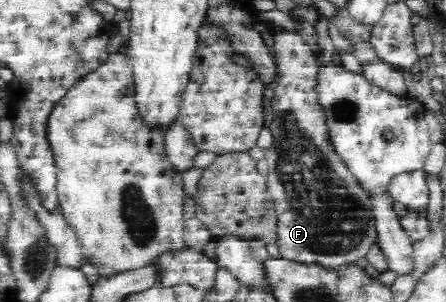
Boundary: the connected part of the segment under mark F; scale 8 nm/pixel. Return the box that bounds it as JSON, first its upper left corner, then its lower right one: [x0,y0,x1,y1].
[264,26,377,268]

